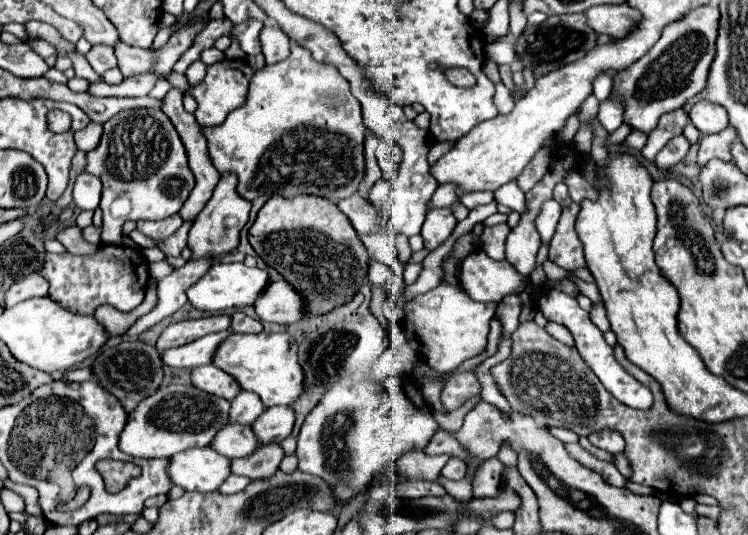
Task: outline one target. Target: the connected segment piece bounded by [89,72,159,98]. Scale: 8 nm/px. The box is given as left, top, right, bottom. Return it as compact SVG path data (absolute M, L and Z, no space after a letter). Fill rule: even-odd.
M143 72L139 76L127 78L119 84L107 84L107 82L95 82L89 86L89 92L95 96L145 96L153 90L159 76L153 72Z

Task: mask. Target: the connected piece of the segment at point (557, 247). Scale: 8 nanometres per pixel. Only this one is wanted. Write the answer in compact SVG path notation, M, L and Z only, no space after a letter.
M569 204L563 208L555 236L549 244L549 260L561 266L563 270L575 270L585 266L583 244L575 232L575 218L579 212L579 204Z

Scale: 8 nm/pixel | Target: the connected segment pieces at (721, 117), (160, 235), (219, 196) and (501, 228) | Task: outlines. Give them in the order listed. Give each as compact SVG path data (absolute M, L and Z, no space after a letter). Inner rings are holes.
M697 102L697 104L691 108L689 118L691 118L693 126L695 126L701 134L715 134L715 132L725 130L725 128L729 126L725 108L713 104L713 102Z
M175 214L175 216L169 216L167 220L155 220L155 222L139 220L137 230L153 240L163 240L163 238L171 236L181 224L183 224L183 218L179 214Z
M227 172L227 176L219 178L219 184L215 186L215 192L211 196L211 200L207 202L207 208L203 208L203 212L199 212L199 216L193 222L193 228L189 230L189 248L193 250L193 258L203 258L203 256L221 256L227 254L231 250L237 248L239 244L239 230L247 224L249 220L249 210L251 210L251 202L243 200L243 196L239 196L235 192L235 174ZM225 218L237 218L237 226L227 226Z
M497 224L497 226L483 228L481 248L487 252L489 258L505 260L505 238L507 238L509 230L511 228L507 224Z

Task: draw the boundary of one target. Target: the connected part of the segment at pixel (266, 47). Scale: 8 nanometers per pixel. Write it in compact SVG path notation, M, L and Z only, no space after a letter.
M265 26L259 38L261 38L261 46L263 46L263 54L265 54L267 64L281 62L281 60L285 60L289 56L291 42L289 42L287 34L281 28Z

